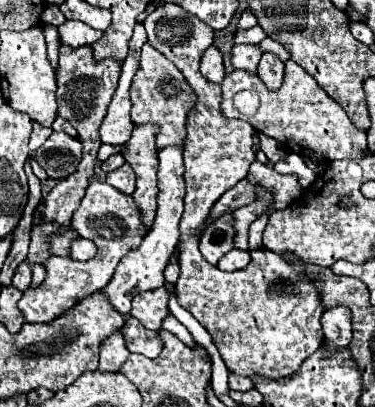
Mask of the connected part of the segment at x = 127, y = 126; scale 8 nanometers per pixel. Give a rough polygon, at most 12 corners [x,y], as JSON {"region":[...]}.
{"region":[[135,26],[119,86],[101,124],[101,142],[123,146],[133,132],[131,80],[147,40]]}

